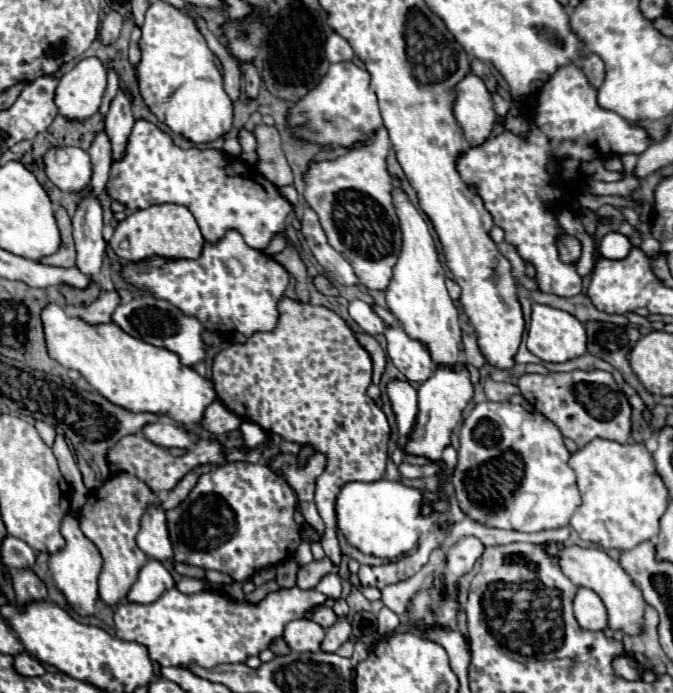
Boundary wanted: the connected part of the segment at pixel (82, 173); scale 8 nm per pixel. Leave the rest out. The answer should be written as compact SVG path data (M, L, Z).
M53 147L45 153L45 173L61 191L83 191L89 185L89 153L77 147Z

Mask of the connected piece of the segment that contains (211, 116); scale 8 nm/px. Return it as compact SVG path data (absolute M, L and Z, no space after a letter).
M165 1L153 3L141 27L141 59L135 65L139 93L149 111L173 133L193 143L211 143L233 127L233 103L223 89L223 77L215 65L205 37L195 23Z

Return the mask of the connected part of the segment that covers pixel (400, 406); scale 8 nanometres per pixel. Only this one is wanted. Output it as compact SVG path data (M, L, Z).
M393 381L387 387L389 399L393 403L393 411L397 417L399 433L401 433L401 447L407 441L407 435L411 427L415 425L415 415L417 415L417 391L407 383L407 381Z

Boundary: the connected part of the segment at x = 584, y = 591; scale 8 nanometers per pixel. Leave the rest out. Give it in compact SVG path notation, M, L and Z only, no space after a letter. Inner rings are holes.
M579 587L575 601L575 619L587 631L603 631L607 627L607 611L599 595L587 587Z

